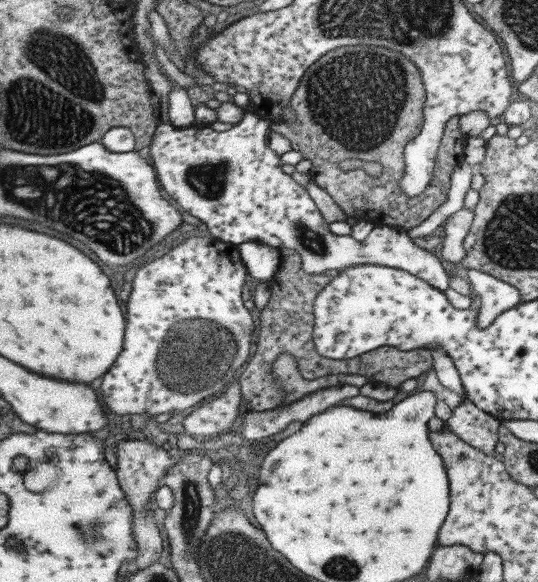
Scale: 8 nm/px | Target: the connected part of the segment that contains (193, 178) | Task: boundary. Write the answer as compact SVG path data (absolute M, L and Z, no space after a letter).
M248 112L240 123L226 131L215 131L210 125L179 128L171 122L160 124L151 139L149 149L161 187L184 210L205 223L213 238L238 246L257 241L266 247L295 250L303 258L304 272L308 274L318 276L331 270L342 271L364 264L376 265L408 271L442 292L448 289L449 273L446 273L442 261L431 251L423 249L420 241L410 238L402 229L376 224L364 242L357 241L351 235L334 235L330 231L330 223L326 223L320 215L308 191L298 185L290 174L282 171L280 155L268 146L268 131L272 130L272 122L264 116Z

